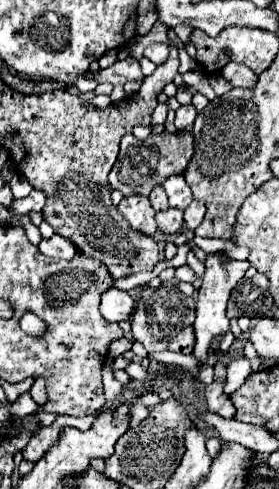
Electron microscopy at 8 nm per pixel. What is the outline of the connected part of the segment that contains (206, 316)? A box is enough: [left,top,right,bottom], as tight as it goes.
[194,252,248,362]

